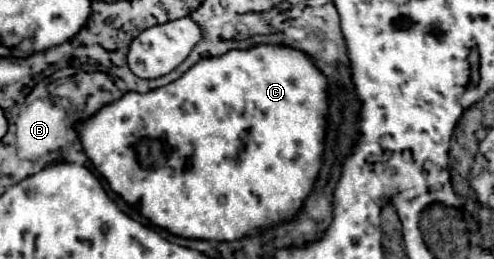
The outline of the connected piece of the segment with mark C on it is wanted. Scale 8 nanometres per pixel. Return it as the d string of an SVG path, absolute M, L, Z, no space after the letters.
M257 45L245 51L229 51L221 57L211 57L199 61L181 75L177 81L153 89L145 95L141 93L125 93L121 99L103 105L93 117L75 123L75 131L81 139L85 155L91 159L95 169L107 179L109 187L121 195L127 203L135 205L139 213L149 219L155 227L167 229L173 235L187 239L211 239L211 241L235 241L245 235L257 233L257 229L269 227L273 223L289 219L295 211L301 209L305 197L311 193L313 183L317 179L323 155L323 139L325 139L325 115L327 115L327 79L313 65L313 61L291 47L273 47L273 45Z

